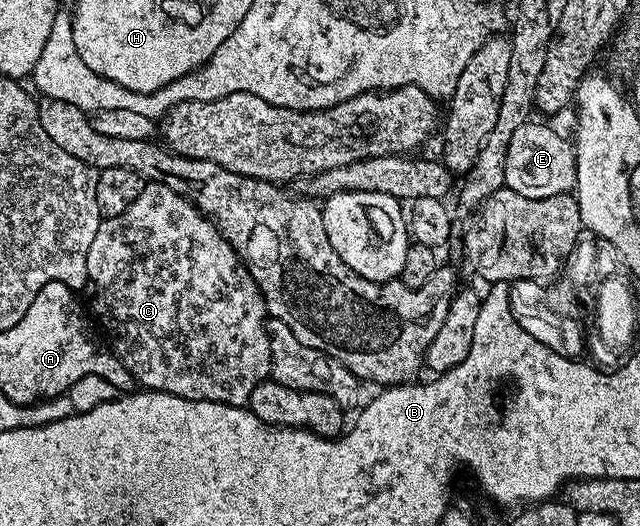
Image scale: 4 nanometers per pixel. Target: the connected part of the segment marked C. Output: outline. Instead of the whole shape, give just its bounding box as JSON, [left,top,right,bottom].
[85,183,271,408]

